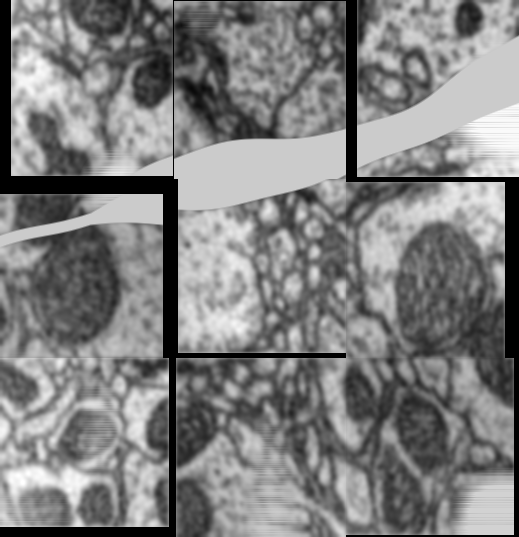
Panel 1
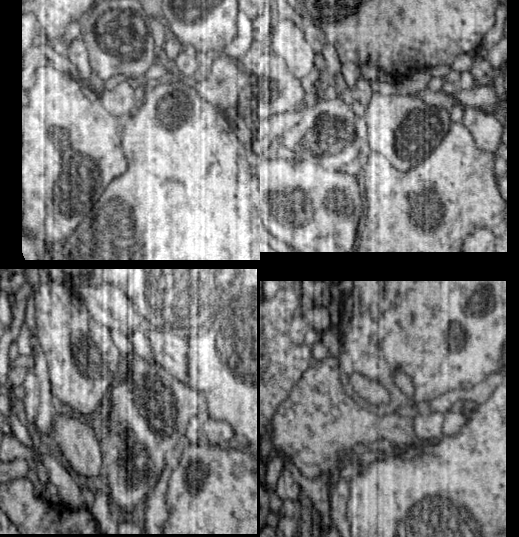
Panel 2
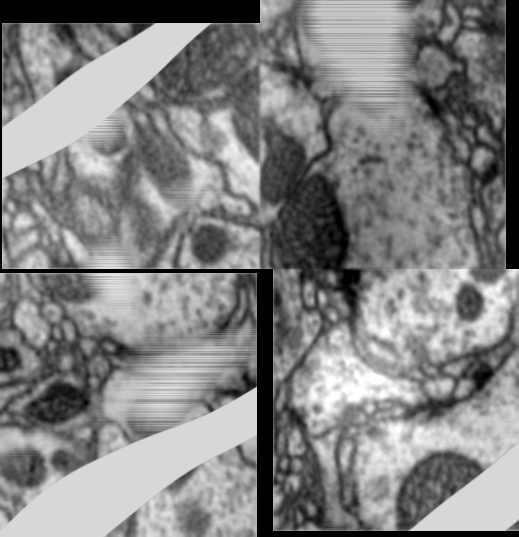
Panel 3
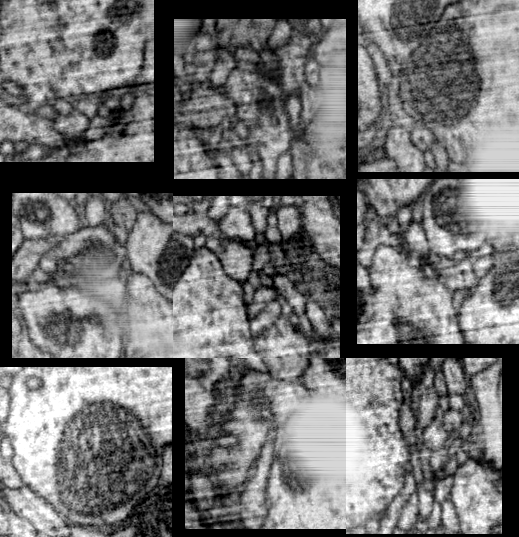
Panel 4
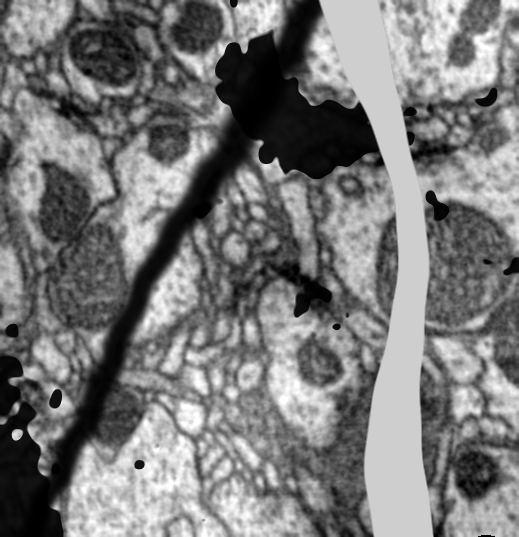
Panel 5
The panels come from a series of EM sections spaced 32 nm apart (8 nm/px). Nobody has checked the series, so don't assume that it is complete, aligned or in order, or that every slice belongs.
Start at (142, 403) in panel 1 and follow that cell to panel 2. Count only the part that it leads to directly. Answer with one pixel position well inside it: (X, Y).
(405, 130)

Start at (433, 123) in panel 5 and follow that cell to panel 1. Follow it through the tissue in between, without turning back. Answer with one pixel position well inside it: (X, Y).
(457, 156)

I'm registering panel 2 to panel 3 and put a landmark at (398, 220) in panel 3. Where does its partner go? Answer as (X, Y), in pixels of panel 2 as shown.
(195, 240)

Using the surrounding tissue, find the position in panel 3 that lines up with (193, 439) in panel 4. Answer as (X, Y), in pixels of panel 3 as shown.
(105, 212)

